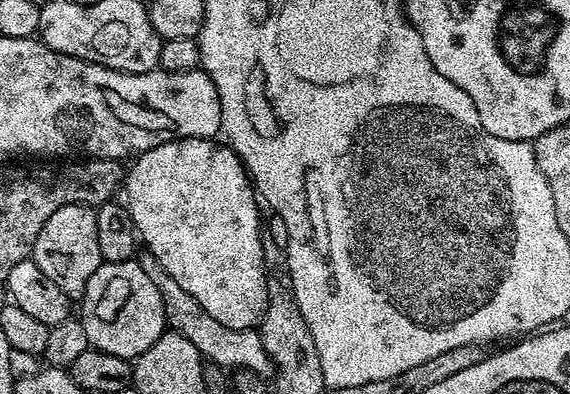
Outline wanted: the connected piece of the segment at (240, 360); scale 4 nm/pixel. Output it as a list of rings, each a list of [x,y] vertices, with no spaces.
[[[169,277],[155,278],[154,284],[156,289],[160,289],[162,302],[166,305],[169,330],[188,337],[188,341],[192,341],[192,345],[196,345],[203,360],[210,362],[211,359],[216,366],[228,367],[227,369],[247,367],[263,377],[269,376],[273,372],[274,363],[268,357],[257,330],[237,331],[228,329],[228,325],[220,325],[220,321],[216,321],[216,317],[209,315],[193,297],[184,293],[184,289],[180,289],[180,285],[176,285],[176,281],[172,281]]]

